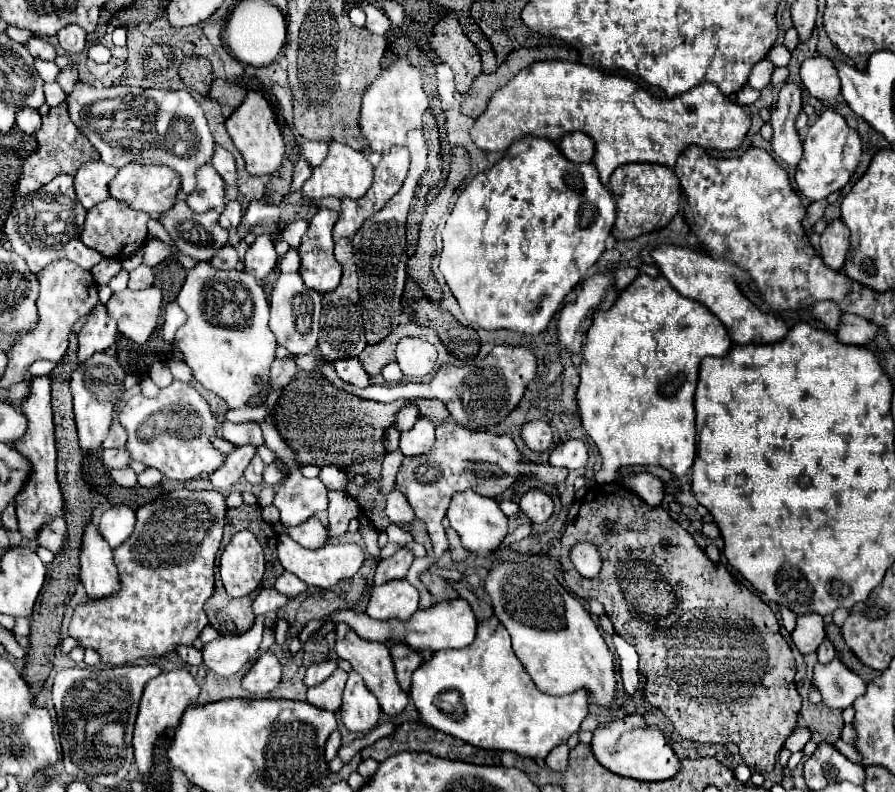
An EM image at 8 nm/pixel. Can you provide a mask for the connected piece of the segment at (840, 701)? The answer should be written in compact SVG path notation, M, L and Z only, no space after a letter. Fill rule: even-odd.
M839 658L829 664L815 664L813 684L819 688L823 702L829 708L847 708L851 706L863 692L865 682L861 676L851 672Z

